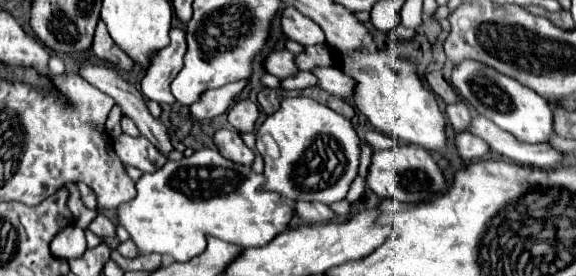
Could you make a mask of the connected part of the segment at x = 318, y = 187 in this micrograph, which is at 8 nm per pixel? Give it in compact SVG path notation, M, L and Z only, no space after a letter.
M303 96L285 98L281 102L281 108L267 116L267 120L257 130L257 152L265 160L265 188L267 192L277 192L287 200L299 202L299 200L319 200L323 204L333 204L337 200L343 200L349 192L349 186L353 178L357 176L359 168L359 136L345 116L333 112L331 108Z

